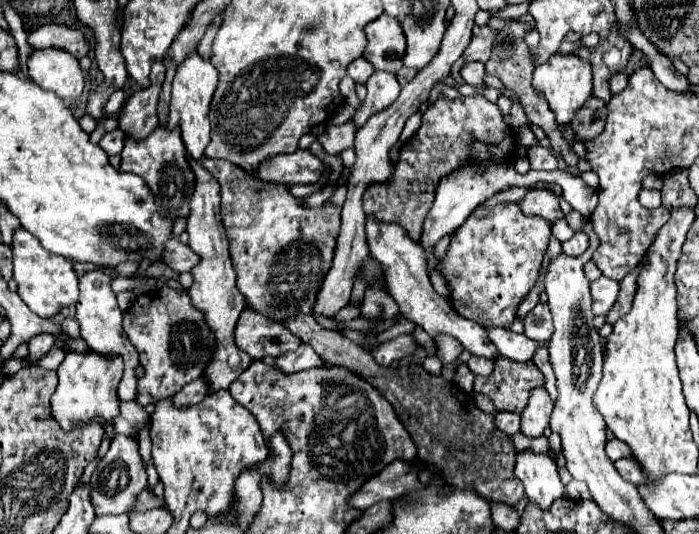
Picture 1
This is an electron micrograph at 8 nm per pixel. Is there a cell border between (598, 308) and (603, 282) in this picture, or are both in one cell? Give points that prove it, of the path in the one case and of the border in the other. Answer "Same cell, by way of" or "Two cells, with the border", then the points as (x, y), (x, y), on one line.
Same cell, by way of (601, 308), (610, 291)

